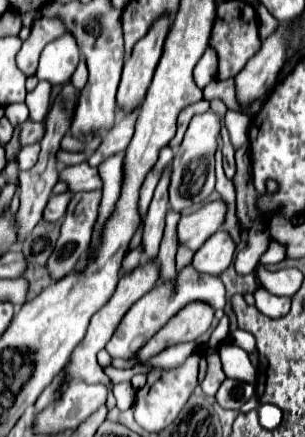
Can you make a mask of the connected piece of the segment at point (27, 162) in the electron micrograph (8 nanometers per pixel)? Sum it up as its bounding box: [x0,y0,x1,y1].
[19,143,39,169]

